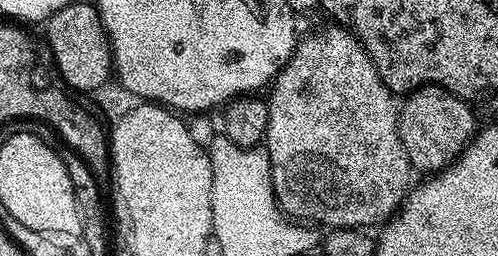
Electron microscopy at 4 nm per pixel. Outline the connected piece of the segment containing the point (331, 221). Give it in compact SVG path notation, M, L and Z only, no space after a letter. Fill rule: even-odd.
M328 24L325 30L317 34L308 34L296 43L296 50L290 56L290 60L276 75L270 89L266 94L268 103L268 131L264 137L268 151L268 164L272 172L272 191L276 193L276 205L289 219L299 220L304 224L317 222L323 228L373 228L379 227L388 221L400 208L409 189L408 174L410 167L406 156L406 147L402 144L398 132L398 102L388 85L382 80L382 76L376 70L376 65L365 52L364 45L356 39L351 30L340 24Z

